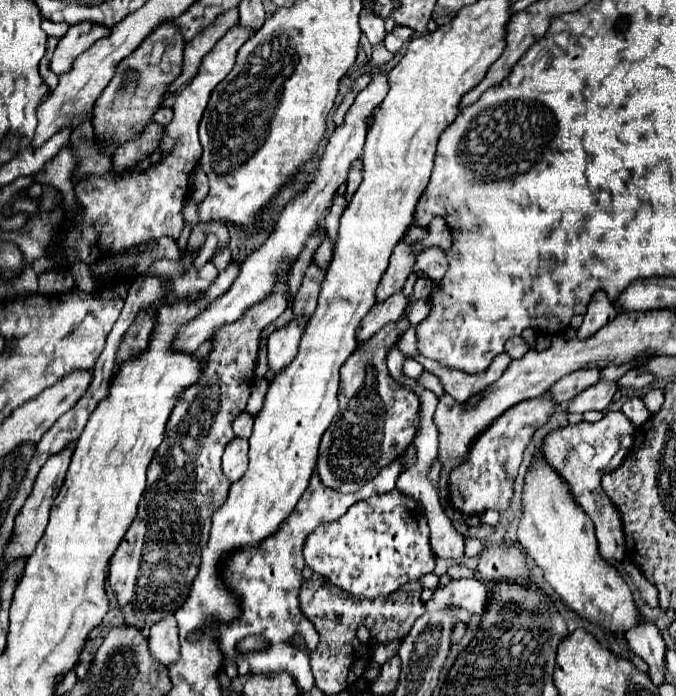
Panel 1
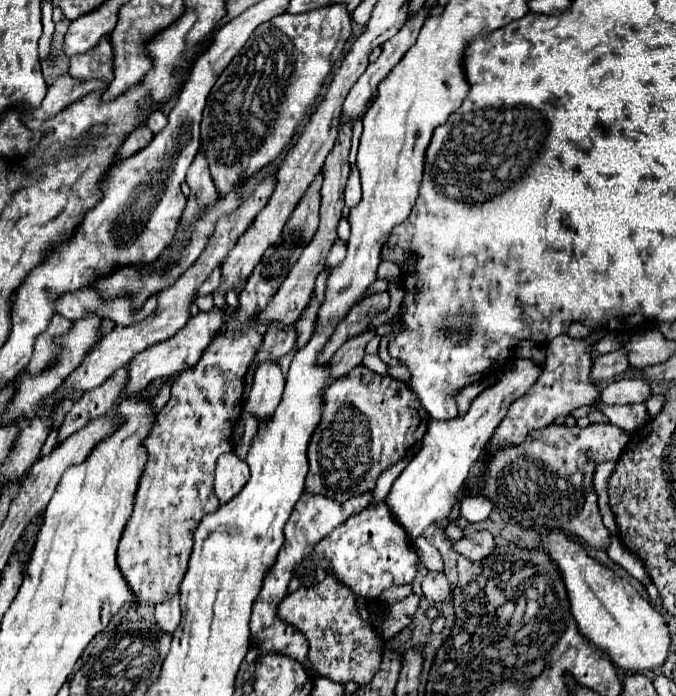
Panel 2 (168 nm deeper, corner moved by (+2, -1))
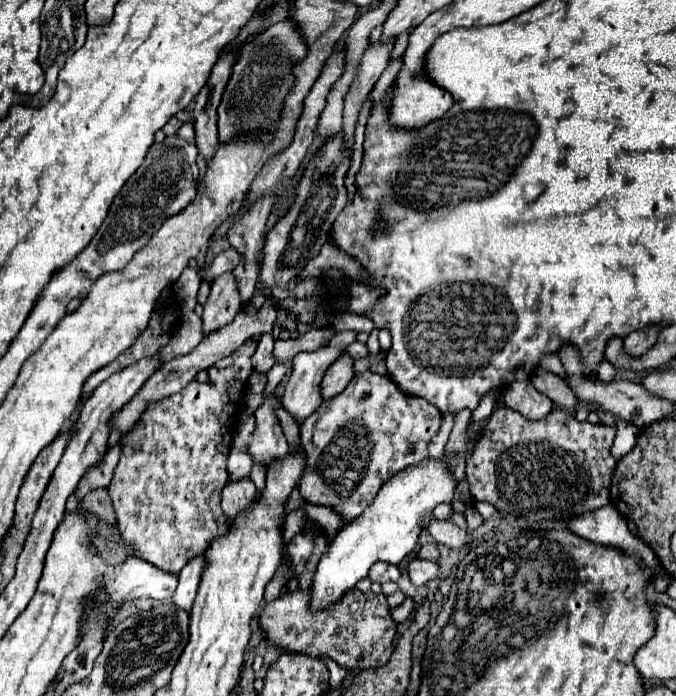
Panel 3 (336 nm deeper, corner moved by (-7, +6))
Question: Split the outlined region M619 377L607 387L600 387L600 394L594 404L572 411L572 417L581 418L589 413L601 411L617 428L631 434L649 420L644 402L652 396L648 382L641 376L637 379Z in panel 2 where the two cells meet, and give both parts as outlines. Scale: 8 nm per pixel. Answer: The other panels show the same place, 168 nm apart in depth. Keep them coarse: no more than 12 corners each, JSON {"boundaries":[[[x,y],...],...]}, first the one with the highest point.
{"boundaries":[[[641,376],[600,387],[594,404],[574,409],[581,418],[611,405],[644,404],[652,389]],[[617,404],[600,411],[631,434],[649,420],[645,404]]]}

